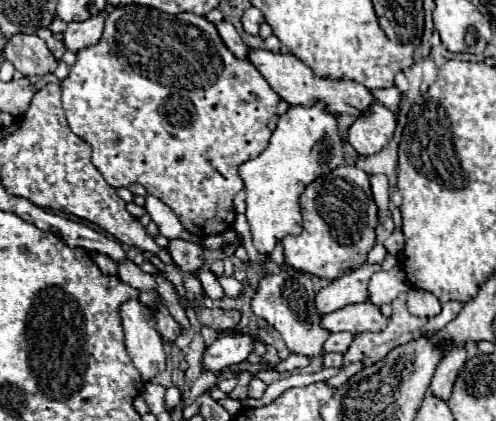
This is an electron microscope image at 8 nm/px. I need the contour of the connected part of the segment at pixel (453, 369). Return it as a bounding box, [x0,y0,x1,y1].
[429,342,479,400]

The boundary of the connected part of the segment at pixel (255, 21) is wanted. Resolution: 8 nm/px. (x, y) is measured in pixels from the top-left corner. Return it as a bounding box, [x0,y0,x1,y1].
[241,6,265,36]

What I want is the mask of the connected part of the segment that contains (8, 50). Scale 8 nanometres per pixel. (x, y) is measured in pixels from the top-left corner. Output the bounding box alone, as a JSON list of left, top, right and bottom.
[5,34,59,78]

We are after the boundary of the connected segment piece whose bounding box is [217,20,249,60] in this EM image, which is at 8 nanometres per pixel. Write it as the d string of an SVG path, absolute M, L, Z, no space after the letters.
M223 20L223 22L217 24L217 30L219 30L219 34L221 34L225 46L227 46L227 48L237 56L237 58L245 60L247 54L249 54L249 46L241 40L239 32L235 30L235 26L233 26L231 22L225 22L225 20Z

